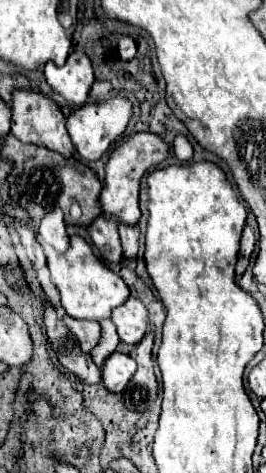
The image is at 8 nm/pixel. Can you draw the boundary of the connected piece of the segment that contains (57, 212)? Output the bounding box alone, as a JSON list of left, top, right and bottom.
[38,209,70,253]

